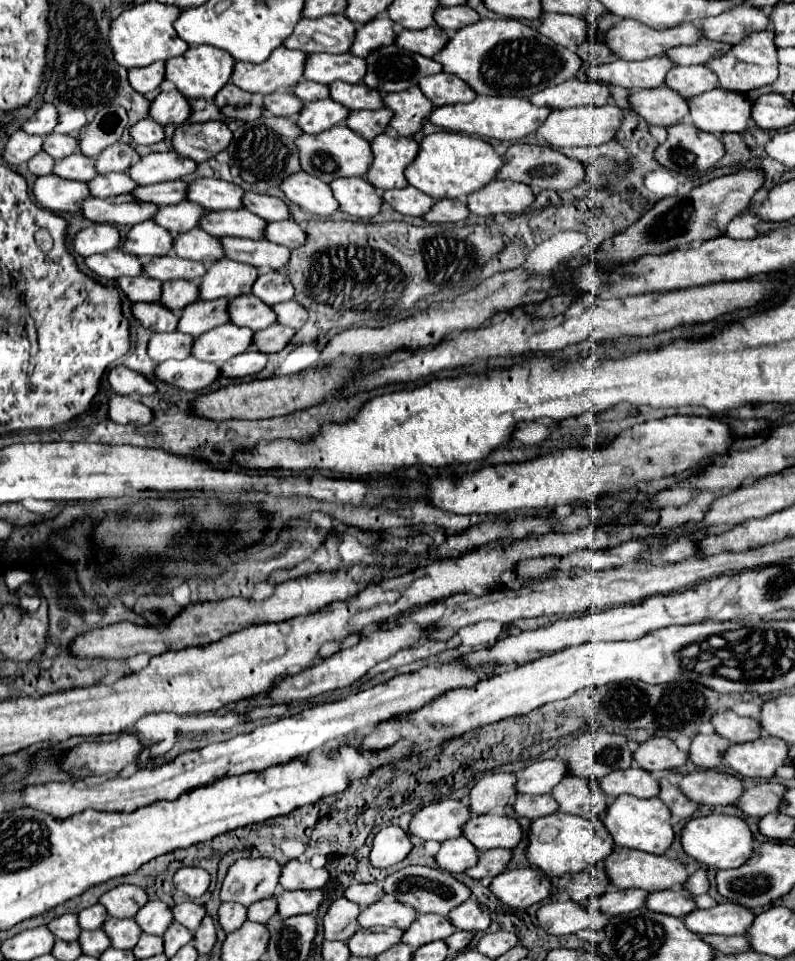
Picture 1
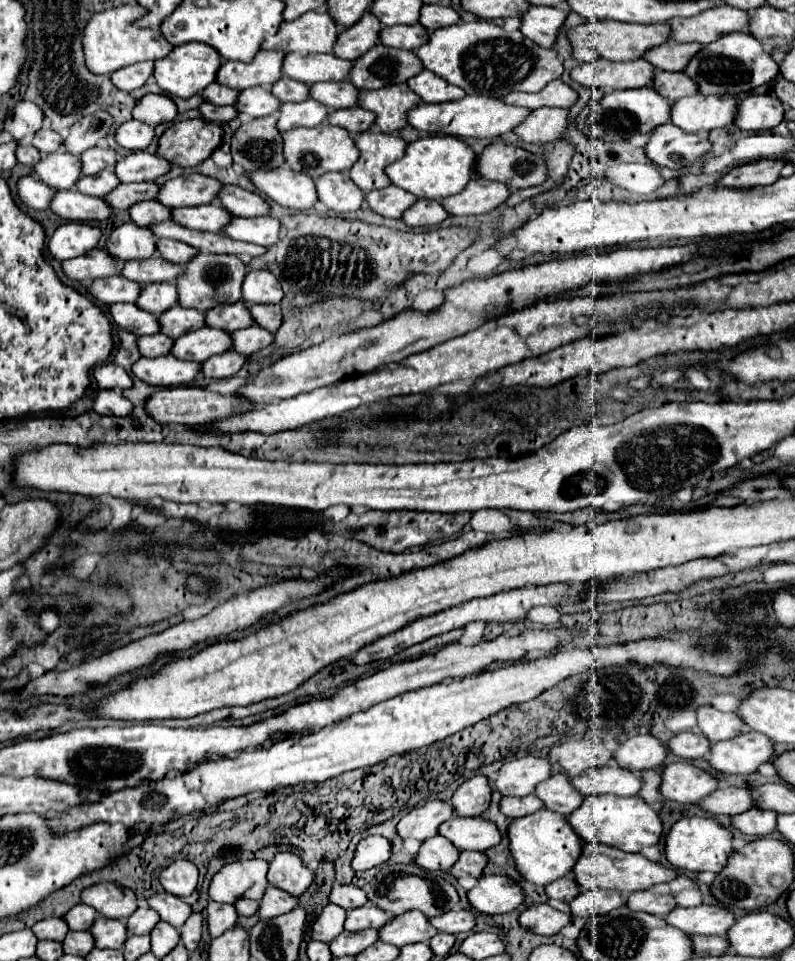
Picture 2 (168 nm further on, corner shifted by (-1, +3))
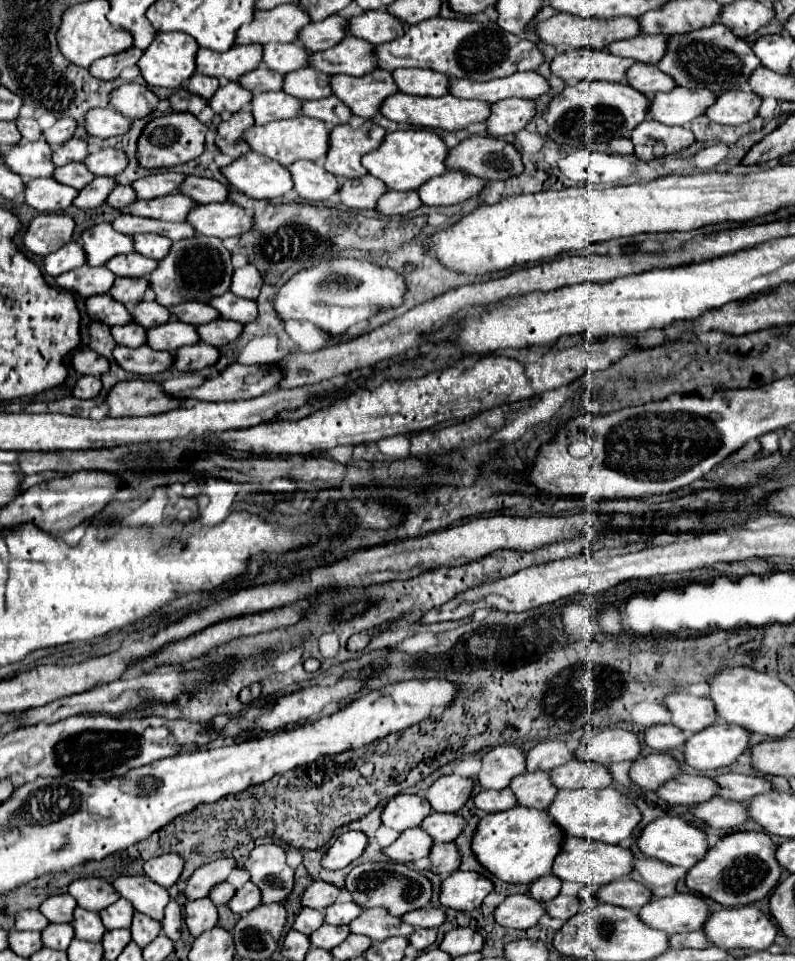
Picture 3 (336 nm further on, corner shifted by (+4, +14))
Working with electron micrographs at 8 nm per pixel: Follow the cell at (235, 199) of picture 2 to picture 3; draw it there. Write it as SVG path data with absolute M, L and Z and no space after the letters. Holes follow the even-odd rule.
M195 175L187 177L187 181L179 187L179 191L199 203L225 203L229 197L229 185L209 177L195 177Z

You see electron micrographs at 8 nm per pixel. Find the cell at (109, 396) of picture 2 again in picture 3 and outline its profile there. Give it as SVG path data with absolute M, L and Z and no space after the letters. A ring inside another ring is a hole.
M85 375L77 381L75 389L73 389L73 395L79 397L79 399L93 399L101 393L103 385L101 385L101 379L99 377L91 377L91 375Z

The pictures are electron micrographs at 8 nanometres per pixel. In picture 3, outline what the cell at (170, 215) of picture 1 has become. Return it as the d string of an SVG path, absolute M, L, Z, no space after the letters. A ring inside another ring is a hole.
M117 185L113 191L111 191L111 197L107 197L107 203L121 209L121 207L127 207L131 203L135 203L137 197L135 197L135 189L131 185Z

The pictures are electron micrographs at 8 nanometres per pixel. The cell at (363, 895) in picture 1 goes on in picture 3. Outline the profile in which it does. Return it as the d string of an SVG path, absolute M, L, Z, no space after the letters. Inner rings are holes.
M317 879L307 887L307 891L305 891L303 899L301 899L301 905L303 907L313 907L313 909L325 909L331 903L335 903L335 899L339 897L341 891L343 889L339 889L337 885Z

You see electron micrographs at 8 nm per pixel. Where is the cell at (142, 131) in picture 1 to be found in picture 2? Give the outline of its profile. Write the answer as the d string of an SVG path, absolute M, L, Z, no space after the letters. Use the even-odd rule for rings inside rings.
M128 120L114 132L114 140L126 150L144 150L152 142L152 138L154 128L138 120Z

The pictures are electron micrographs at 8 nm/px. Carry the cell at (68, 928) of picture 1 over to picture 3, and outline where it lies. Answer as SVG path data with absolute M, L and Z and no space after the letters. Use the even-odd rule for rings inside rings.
M27 909L19 911L15 917L15 929L17 931L43 931L47 927L47 917L39 909Z

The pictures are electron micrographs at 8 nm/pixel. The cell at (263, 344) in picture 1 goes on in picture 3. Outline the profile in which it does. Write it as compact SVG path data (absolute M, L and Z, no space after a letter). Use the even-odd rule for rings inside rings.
M215 319L207 325L197 325L201 341L215 345L215 347L223 347L231 341L235 341L241 333L243 333L243 325L237 321L227 321L227 319Z

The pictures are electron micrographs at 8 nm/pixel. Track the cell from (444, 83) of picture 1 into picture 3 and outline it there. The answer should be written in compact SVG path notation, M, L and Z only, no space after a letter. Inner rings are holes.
M395 69L393 79L399 91L407 95L431 95L443 97L449 93L451 79L433 69Z

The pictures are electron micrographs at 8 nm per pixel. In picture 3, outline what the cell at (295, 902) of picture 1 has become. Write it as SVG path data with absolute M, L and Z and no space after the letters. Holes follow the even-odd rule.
M247 881L247 883L235 893L235 897L231 899L229 909L231 909L233 913L237 913L237 915L245 915L245 913L249 913L251 909L255 909L259 903L261 903L261 891L259 891L259 887L257 887L255 883Z

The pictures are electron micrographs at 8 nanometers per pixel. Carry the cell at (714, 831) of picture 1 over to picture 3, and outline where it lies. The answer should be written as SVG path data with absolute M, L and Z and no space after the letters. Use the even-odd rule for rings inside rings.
M665 815L665 817L659 817L655 819L653 823L649 823L639 841L637 841L639 849L649 855L649 857L655 857L659 861L665 861L669 865L681 865L685 869L691 869L695 863L699 863L707 851L709 851L709 845L707 845L707 835L701 827L695 827L693 823L681 819L679 815Z

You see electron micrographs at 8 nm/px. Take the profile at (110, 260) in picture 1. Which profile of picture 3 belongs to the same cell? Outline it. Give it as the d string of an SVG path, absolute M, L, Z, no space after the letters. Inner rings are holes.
M71 241L67 245L63 245L59 251L51 253L45 257L45 271L53 277L83 267L87 263L87 255L83 253L83 245L79 245L77 241Z

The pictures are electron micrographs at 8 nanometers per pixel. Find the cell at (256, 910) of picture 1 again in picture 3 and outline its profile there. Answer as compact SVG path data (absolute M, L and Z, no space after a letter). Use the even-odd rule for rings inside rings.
M219 883L209 893L209 897L215 901L215 905L227 905L233 895L235 895L235 887L231 883Z

